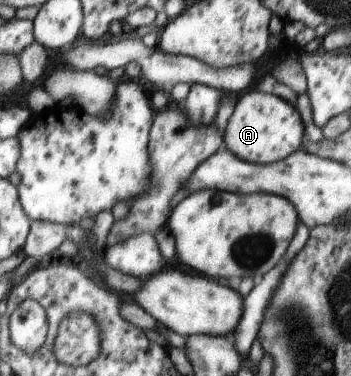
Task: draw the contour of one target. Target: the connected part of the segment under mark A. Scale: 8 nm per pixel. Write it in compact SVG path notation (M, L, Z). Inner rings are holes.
M256 90L243 94L237 100L227 120L223 136L225 147L236 158L261 165L284 160L293 153L293 150L299 148L301 140L303 140L303 124L293 105L276 95Z

